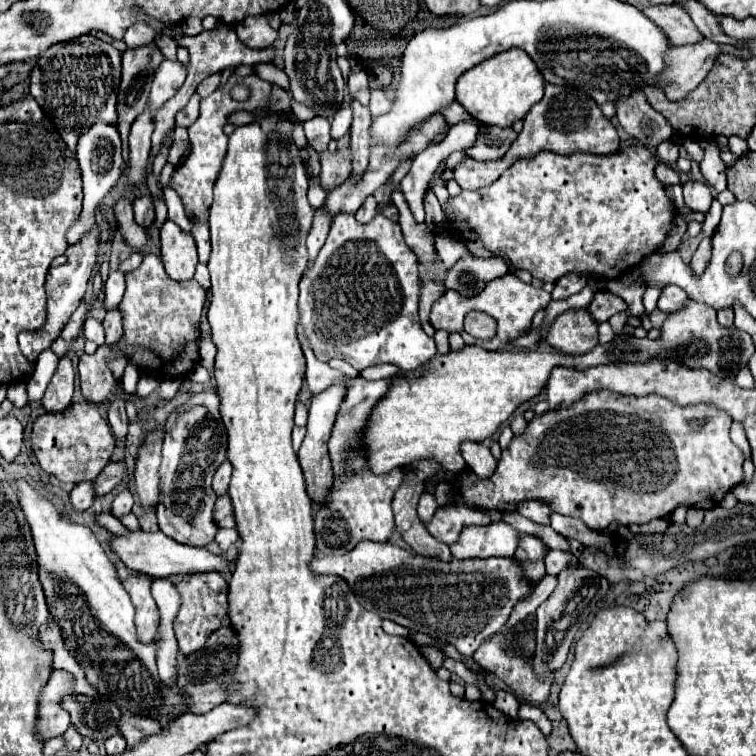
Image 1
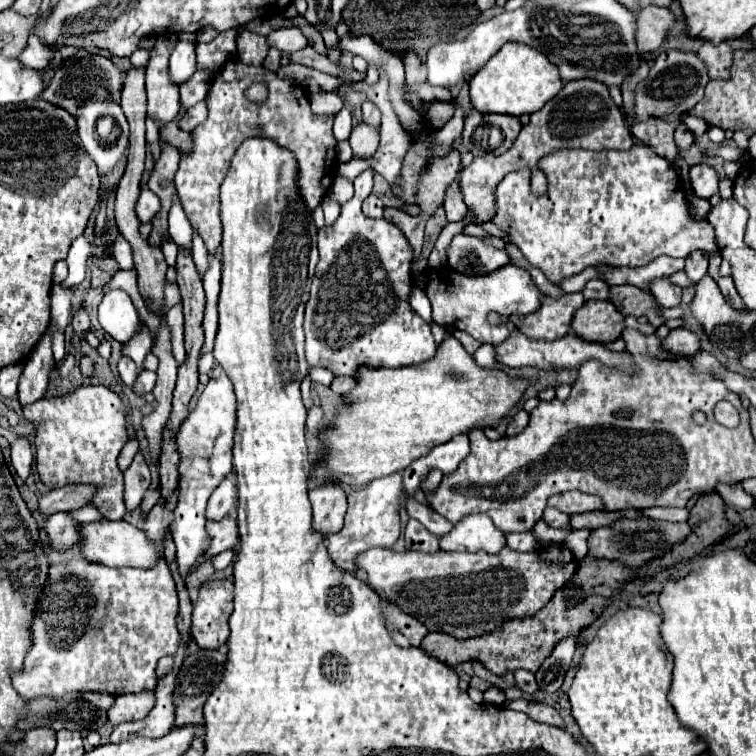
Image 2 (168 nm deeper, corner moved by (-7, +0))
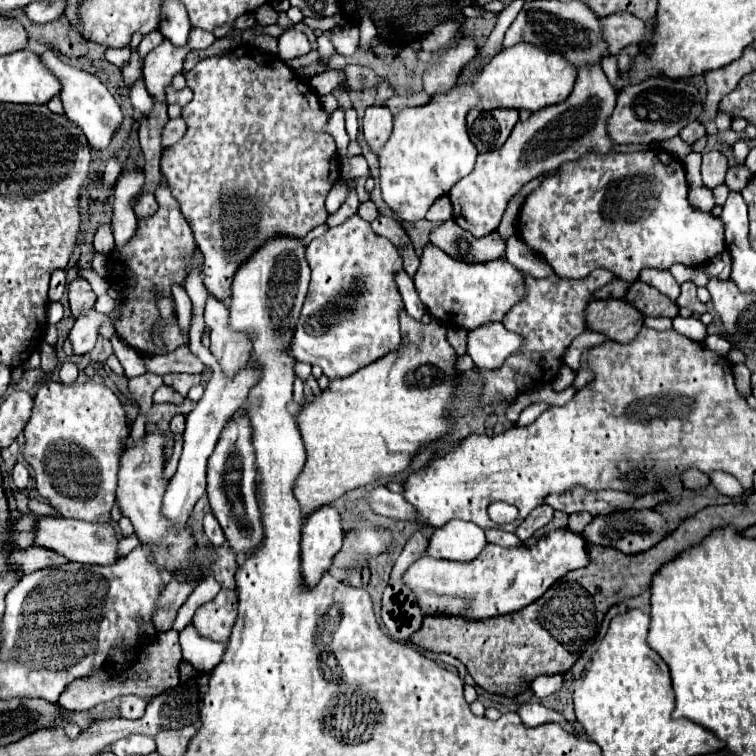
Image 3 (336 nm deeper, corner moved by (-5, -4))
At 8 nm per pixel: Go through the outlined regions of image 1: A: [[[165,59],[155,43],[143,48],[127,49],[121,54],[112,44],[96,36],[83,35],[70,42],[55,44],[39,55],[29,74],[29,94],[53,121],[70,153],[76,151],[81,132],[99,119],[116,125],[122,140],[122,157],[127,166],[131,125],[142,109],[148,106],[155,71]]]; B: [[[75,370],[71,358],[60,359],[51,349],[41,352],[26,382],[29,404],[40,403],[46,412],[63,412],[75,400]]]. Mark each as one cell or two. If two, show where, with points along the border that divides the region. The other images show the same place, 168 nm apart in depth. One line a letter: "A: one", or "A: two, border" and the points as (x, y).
A: two, border (122, 54), (115, 107), (116, 124)
B: two, border (59, 358), (49, 380), (40, 402)

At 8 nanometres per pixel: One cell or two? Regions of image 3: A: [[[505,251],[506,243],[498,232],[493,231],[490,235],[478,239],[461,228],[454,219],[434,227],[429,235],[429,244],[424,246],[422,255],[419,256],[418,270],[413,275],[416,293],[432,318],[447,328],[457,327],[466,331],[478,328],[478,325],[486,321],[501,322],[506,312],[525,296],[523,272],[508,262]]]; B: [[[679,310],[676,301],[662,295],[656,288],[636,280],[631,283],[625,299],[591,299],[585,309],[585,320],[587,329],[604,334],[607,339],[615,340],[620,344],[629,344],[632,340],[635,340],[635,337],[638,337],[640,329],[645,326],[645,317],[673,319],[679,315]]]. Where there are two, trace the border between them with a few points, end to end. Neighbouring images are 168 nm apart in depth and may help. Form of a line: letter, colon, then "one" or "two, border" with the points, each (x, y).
A: two, border (429, 243), (433, 243), (455, 259), (462, 261), (479, 262), (504, 257)
B: two, border (624, 299), (635, 307), (645, 316)

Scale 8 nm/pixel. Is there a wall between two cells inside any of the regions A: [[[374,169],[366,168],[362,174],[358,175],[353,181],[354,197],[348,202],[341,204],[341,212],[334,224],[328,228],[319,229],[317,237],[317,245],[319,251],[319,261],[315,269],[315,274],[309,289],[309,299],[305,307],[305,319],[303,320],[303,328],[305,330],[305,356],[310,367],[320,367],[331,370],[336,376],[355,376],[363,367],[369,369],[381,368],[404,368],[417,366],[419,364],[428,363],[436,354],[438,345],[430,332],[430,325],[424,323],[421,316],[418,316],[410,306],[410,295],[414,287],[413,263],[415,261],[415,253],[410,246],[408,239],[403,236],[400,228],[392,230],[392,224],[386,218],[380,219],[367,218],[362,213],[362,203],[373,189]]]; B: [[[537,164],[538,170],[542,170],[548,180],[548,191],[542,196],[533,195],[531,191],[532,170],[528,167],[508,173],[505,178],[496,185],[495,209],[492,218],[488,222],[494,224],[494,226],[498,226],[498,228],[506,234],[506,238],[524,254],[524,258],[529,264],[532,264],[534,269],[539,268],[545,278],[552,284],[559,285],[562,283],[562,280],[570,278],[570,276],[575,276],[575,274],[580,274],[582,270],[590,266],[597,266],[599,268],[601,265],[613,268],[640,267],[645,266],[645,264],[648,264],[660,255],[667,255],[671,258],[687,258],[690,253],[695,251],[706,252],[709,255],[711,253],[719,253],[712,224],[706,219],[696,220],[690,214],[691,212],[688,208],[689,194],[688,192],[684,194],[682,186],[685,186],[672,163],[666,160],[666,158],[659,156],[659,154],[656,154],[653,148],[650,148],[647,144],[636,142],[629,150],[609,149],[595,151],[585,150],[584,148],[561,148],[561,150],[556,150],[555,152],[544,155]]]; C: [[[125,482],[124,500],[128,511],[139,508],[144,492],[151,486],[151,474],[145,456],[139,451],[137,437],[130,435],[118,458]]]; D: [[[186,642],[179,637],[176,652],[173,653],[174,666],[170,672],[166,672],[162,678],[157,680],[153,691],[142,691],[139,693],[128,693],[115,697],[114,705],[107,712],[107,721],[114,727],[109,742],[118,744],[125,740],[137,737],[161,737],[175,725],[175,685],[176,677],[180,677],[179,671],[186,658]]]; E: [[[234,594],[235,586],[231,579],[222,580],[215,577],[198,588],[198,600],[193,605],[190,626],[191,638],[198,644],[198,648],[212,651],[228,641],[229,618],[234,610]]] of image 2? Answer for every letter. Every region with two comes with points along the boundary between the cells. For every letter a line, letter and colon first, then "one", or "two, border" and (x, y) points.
A: one
B: one
C: two, border (139, 451), (131, 459), (131, 462), (123, 472)
D: two, border (153, 691), (154, 703), (150, 711), (142, 719), (120, 723), (114, 727)
E: one

